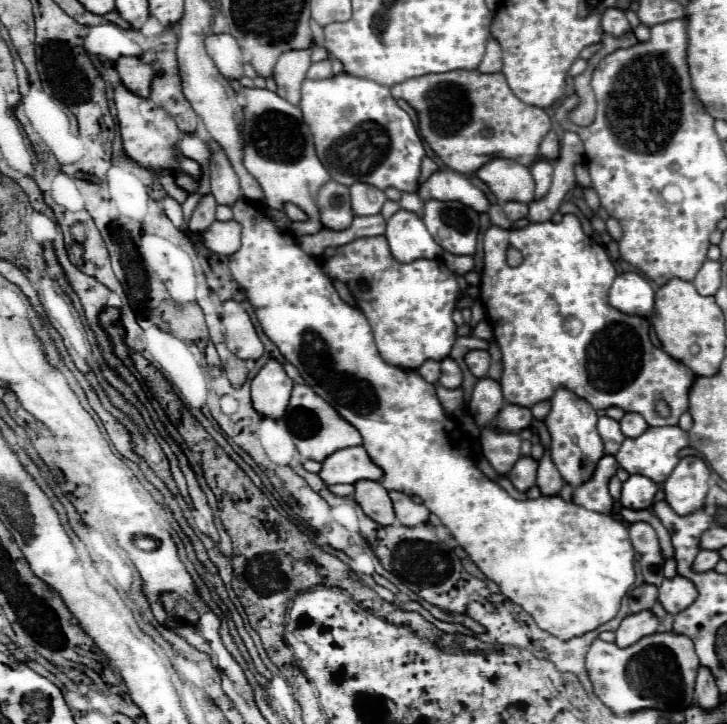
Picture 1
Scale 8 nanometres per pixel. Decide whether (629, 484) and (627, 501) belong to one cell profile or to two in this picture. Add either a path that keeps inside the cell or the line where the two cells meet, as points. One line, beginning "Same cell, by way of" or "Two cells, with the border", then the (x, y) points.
Same cell, by way of (629, 493)

